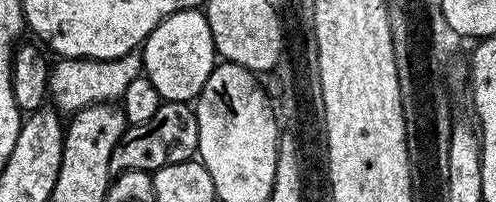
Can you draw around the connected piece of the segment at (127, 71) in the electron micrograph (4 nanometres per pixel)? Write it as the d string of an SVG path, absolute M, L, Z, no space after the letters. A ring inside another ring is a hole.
M136 51L122 55L118 59L65 57L51 66L48 74L48 91L55 108L61 114L71 115L88 105L119 102L124 96L126 87L130 87L134 79L142 76L143 68L144 58Z

